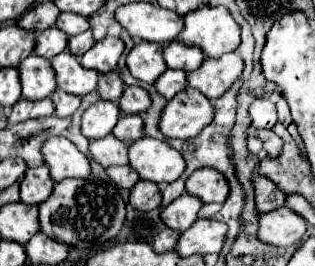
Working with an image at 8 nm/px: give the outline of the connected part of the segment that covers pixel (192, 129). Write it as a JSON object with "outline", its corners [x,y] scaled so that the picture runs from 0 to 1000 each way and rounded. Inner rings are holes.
{"outline":[[[587,331],[549,376],[530,383],[505,489],[537,519],[600,526],[632,511],[638,489],[676,459],[676,398],[619,331]]]}

